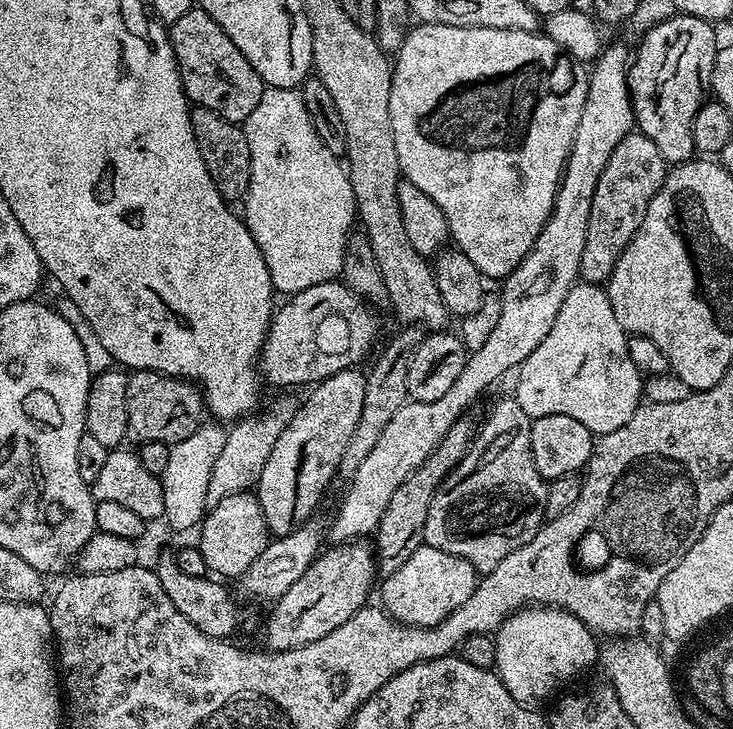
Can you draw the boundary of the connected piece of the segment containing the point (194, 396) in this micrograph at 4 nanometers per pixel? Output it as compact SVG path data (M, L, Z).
M133 371L129 375L126 386L128 436L136 439L137 445L162 442L171 446L182 442L182 438L190 438L190 434L200 428L205 416L204 393L193 381L166 376L163 372Z

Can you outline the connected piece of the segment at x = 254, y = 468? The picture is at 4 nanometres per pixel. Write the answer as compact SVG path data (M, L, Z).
M284 394L281 400L276 400L268 409L249 414L233 423L224 438L223 448L214 462L213 473L207 486L209 505L217 504L230 494L247 492L255 489L262 469L266 467L266 458L270 458L270 450L274 450L274 442L288 428L290 418L294 418L298 404Z

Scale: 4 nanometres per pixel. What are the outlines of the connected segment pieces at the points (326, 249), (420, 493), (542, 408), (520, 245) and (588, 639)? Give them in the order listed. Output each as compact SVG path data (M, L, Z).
M265 87L262 98L258 98L258 106L254 106L254 110L250 110L248 117L242 122L242 127L246 134L246 142L250 146L250 186L247 196L242 201L242 207L244 207L242 219L247 224L254 242L258 242L258 246L262 250L262 258L266 258L273 289L277 293L293 294L306 290L307 287L318 286L319 283L335 281L344 271L344 251L348 245L348 237L353 231L352 220L354 224L358 216L352 183L348 181L348 173L341 157L326 150L322 138L318 138L318 134L310 122L310 114L306 114L306 102L301 98L299 91L294 88Z
M468 418L454 422L446 438L442 438L442 442L438 442L436 449L430 454L430 458L426 458L426 462L422 462L422 466L418 466L418 470L414 470L414 474L410 474L410 478L406 478L406 482L402 482L398 490L394 490L374 533L374 555L381 577L394 574L394 570L398 570L398 566L402 566L402 562L406 562L406 558L410 558L410 554L414 554L414 550L420 547L420 535L424 531L426 514L430 514L430 502L445 478L460 465L460 459L468 453L473 439L474 424L472 428Z
M577 282L572 285L566 302L562 302L562 310L558 310L558 318L554 318L554 326L550 326L550 334L542 338L542 346L520 365L518 375L514 399L533 420L546 414L566 414L566 418L582 422L582 426L597 437L618 430L618 426L626 426L642 403L642 377L634 362L630 362L628 336L624 328L618 326L614 306L610 306L607 291L599 284Z
M420 22L404 37L399 52L395 53L392 66L392 85L390 86L390 126L394 130L394 150L398 150L400 175L403 179L409 180L414 186L418 186L418 190L422 190L422 194L434 198L434 203L438 205L438 210L442 210L442 214L446 214L448 234L451 243L455 245L466 258L470 258L470 262L477 267L477 270L480 271L484 278L490 278L490 276L497 276L497 278L509 276L509 274L511 274L522 262L522 258L526 258L530 246L534 246L534 238L538 238L542 226L546 226L548 215L551 214L552 207L554 206L556 185L559 184L560 177L564 174L564 164L568 161L568 155L572 149L572 139L576 137L578 118L582 118L582 106L586 102L586 94L588 93L588 72L580 68L583 67L577 66L572 57L569 56L567 52L563 52L558 46L558 42L554 42L550 37L541 34L539 31L523 32L522 30L514 30L513 28L510 30L494 30L493 28L463 28L462 26L446 26L445 24L426 24Z
M529 606L507 616L502 626L494 633L496 662L494 671L501 682L510 690L510 698L525 706L535 705L535 700L544 700L555 688L563 689L567 680L575 678L579 672L587 670L598 660L598 640L573 612L551 606Z

